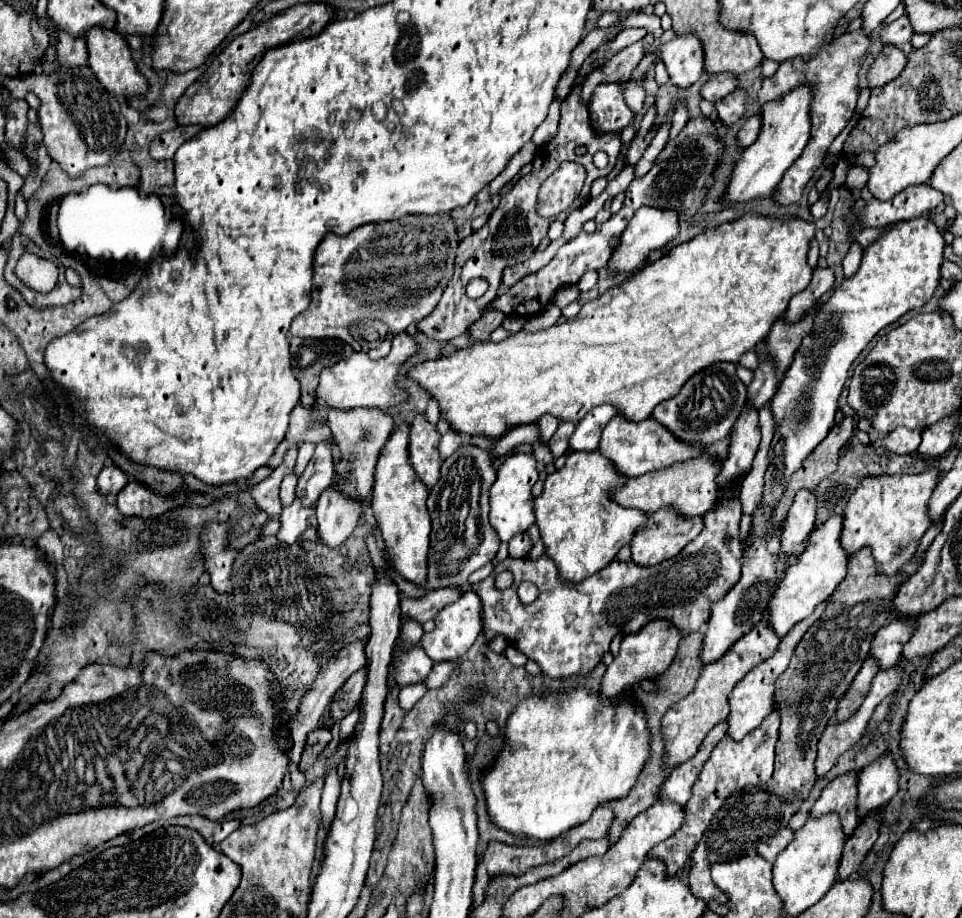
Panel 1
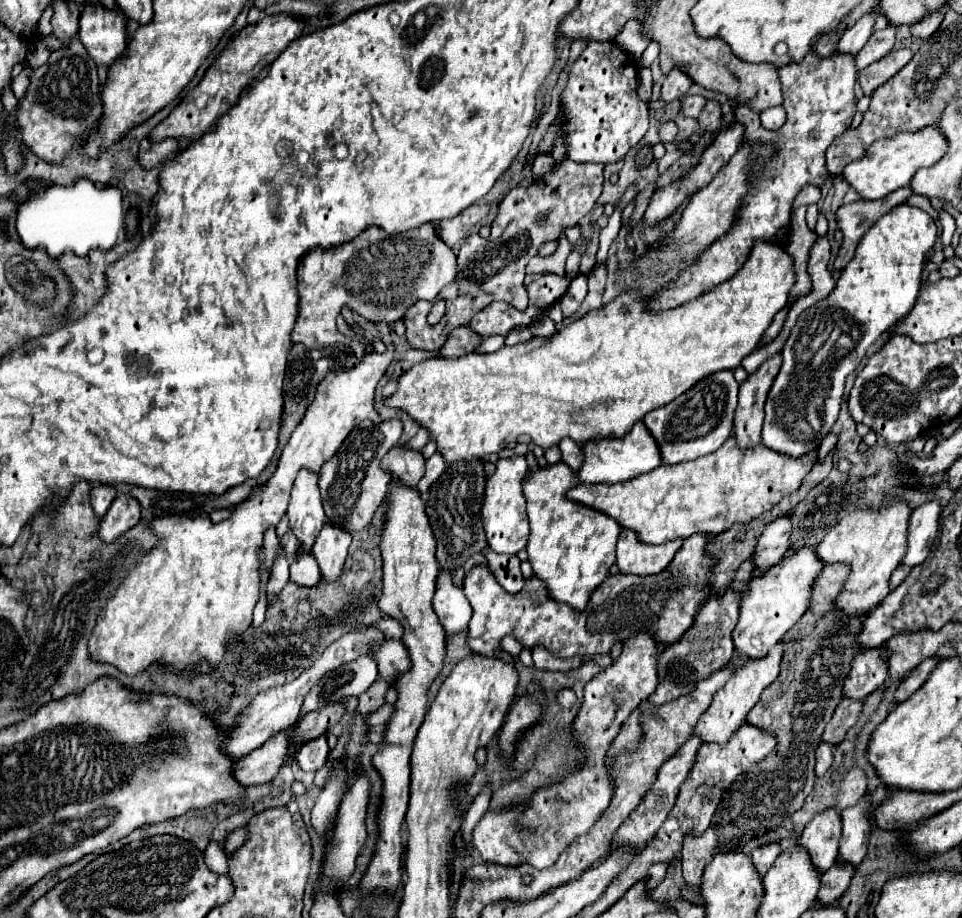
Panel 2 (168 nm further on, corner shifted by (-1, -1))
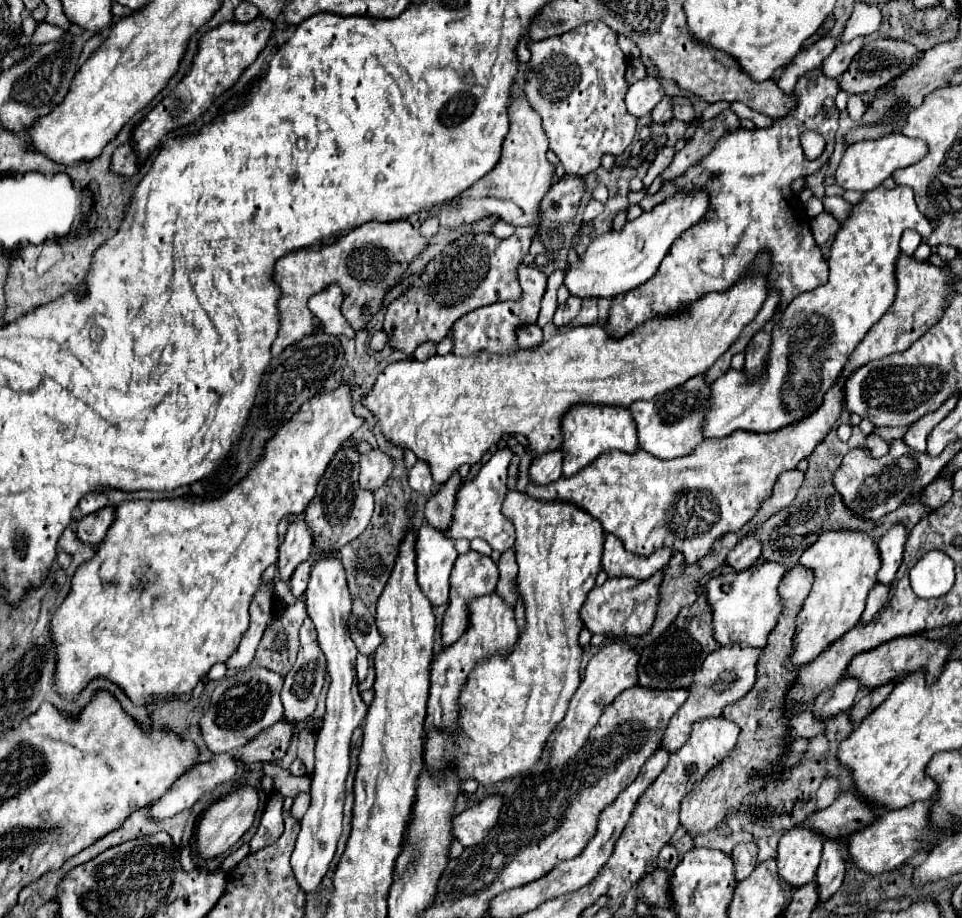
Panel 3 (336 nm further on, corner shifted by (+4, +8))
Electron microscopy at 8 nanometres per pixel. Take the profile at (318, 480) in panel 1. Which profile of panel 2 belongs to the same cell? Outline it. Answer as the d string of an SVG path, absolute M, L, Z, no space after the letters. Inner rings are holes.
M304 470L298 472L286 512L290 530L298 538L302 552L312 550L322 526L326 524L320 490L316 490L316 480L318 474L312 476L312 472L304 472Z

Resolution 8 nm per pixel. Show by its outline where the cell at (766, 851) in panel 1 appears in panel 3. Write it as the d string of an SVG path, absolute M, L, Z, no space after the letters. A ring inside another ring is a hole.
M749 841L749 843L741 843L733 849L733 859L735 859L735 877L737 881L743 881L751 875L751 871L757 865L757 843Z

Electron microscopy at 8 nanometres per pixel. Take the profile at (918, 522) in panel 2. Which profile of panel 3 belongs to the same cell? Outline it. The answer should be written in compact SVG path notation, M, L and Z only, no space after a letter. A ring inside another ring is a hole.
M903 521L895 523L881 539L879 539L879 553L881 553L881 569L877 573L877 581L889 585L895 579L895 573L903 561L903 549L909 537L909 529Z

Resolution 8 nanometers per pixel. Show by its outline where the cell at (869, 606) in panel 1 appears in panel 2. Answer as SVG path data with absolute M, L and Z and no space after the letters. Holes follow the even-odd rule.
M828 564L824 572L812 584L810 606L806 614L782 636L782 664L780 676L768 686L756 708L748 712L746 722L760 728L766 726L768 732L776 736L776 748L760 762L750 766L724 794L720 800L712 824L704 836L686 836L682 848L682 870L684 880L690 886L700 884L700 876L708 860L716 852L736 852L736 846L756 838L762 828L780 826L790 814L794 814L804 798L810 794L816 774L814 774L814 752L820 744L820 734L830 722L830 716L838 702L842 700L842 680L850 672L850 664L858 654L854 642L856 634L848 636L822 636L822 614L832 612L832 600L844 586L848 576L848 566Z

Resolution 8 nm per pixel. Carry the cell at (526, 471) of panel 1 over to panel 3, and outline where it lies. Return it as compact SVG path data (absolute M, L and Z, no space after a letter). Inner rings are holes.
M509 447L495 451L493 457L489 459L489 463L485 463L479 469L477 477L473 481L465 481L463 487L459 487L453 523L447 531L447 535L451 539L463 537L463 539L471 541L475 537L481 537L499 553L513 547L513 543L515 543L515 525L511 523L511 519L507 519L501 513L501 505L503 505L503 499L507 495L507 467L509 467L509 461L513 459L513 455L515 453Z

